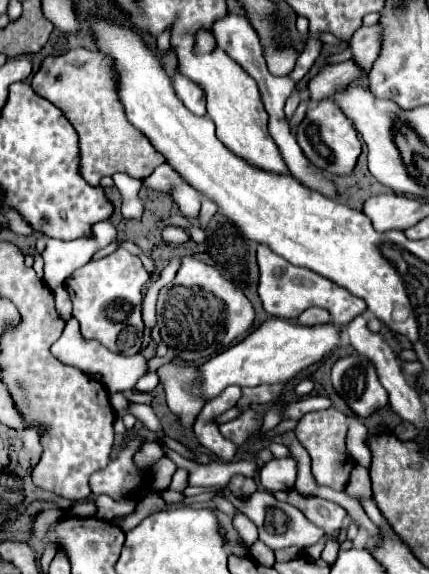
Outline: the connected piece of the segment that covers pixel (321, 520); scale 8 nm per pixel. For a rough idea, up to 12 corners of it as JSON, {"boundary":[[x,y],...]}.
{"boundary":[[277,491],[278,501],[296,505],[326,533],[342,529],[346,511],[322,497]]}

